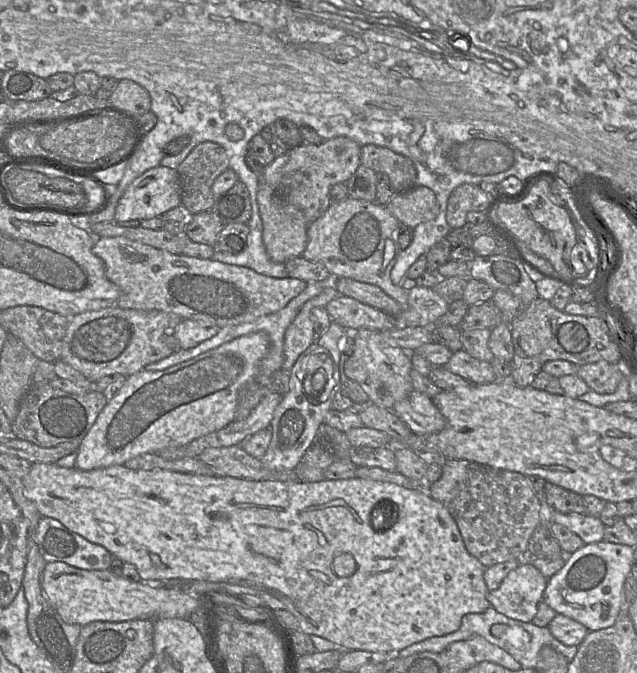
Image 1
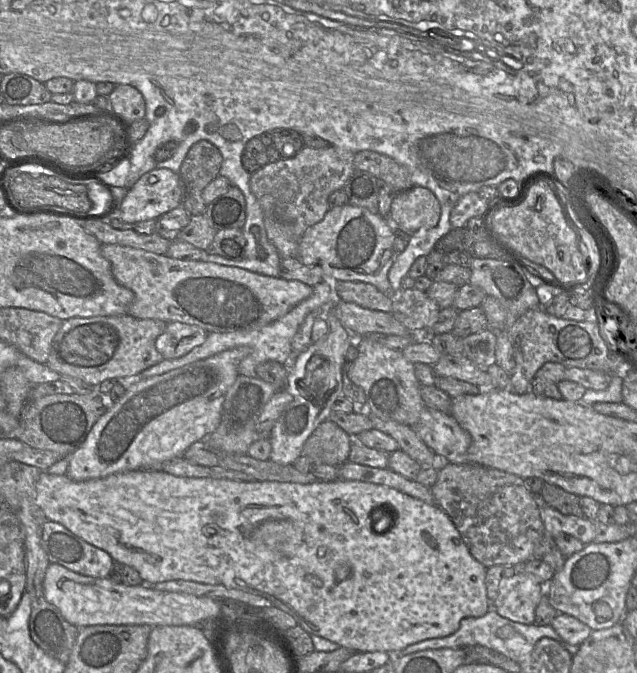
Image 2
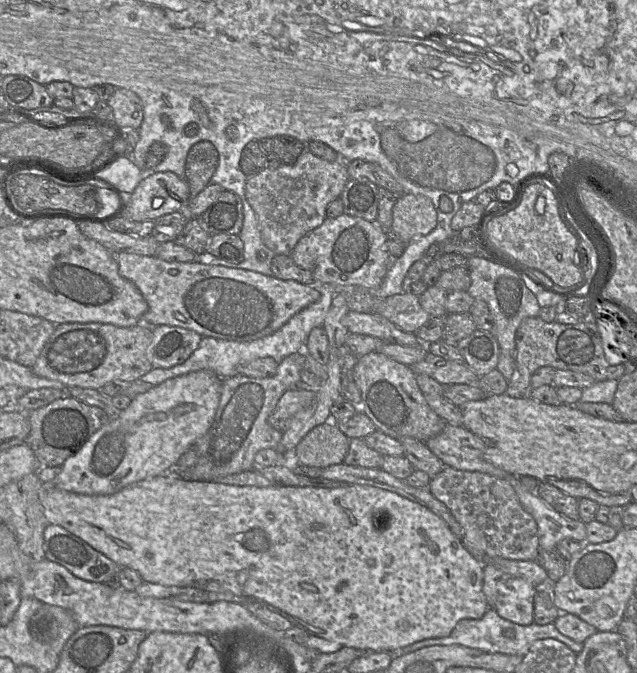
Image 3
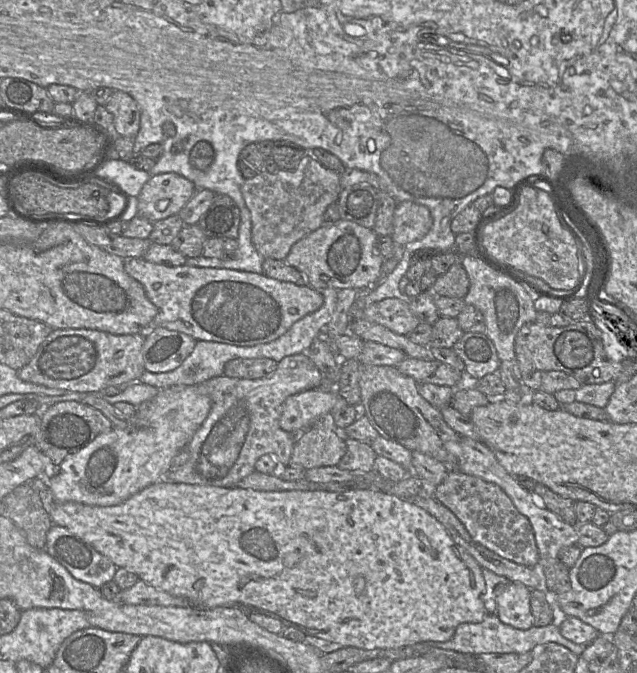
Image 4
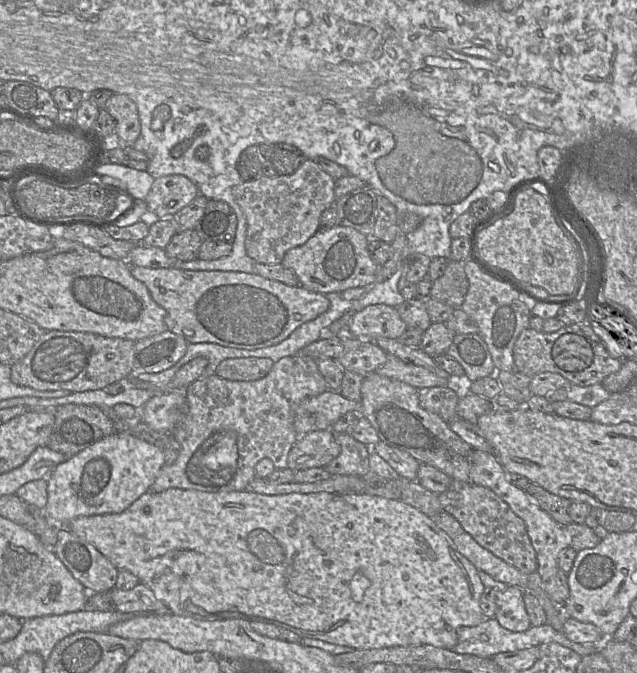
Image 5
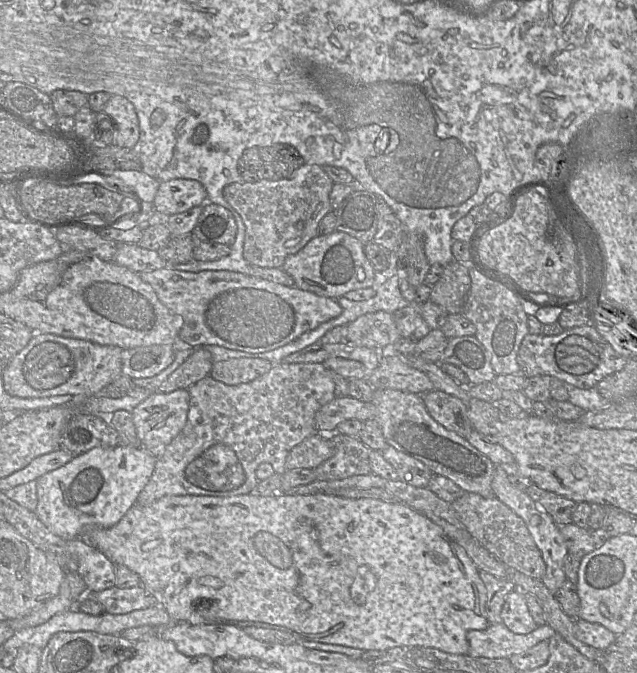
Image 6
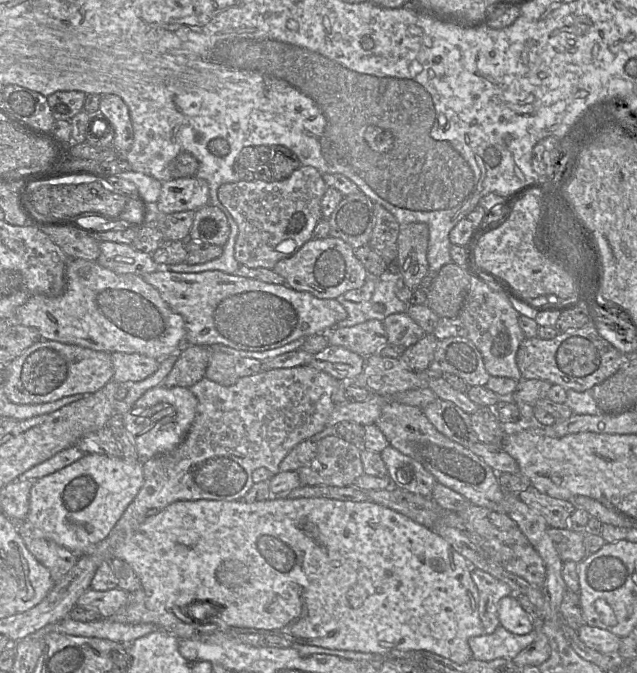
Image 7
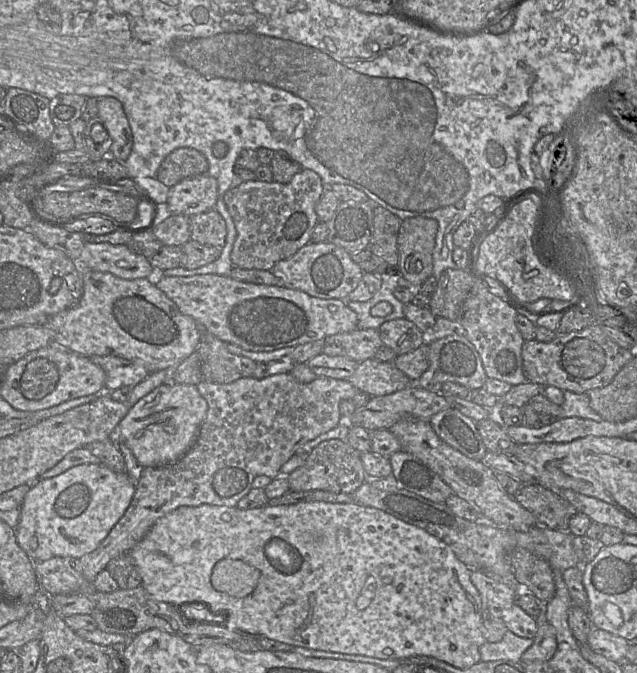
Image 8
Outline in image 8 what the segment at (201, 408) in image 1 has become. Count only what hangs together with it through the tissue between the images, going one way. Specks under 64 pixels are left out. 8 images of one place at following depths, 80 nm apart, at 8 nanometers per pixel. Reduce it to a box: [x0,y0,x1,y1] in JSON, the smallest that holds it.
[16,464,136,560]

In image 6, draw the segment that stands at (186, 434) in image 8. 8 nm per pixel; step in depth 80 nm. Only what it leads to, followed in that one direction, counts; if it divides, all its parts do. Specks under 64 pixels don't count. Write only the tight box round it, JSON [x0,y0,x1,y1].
[132,389,190,458]

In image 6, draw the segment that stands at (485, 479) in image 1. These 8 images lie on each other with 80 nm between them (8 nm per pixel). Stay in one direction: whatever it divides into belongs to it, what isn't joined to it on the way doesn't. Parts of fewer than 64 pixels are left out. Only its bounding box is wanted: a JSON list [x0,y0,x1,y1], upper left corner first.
[449,492,545,580]

